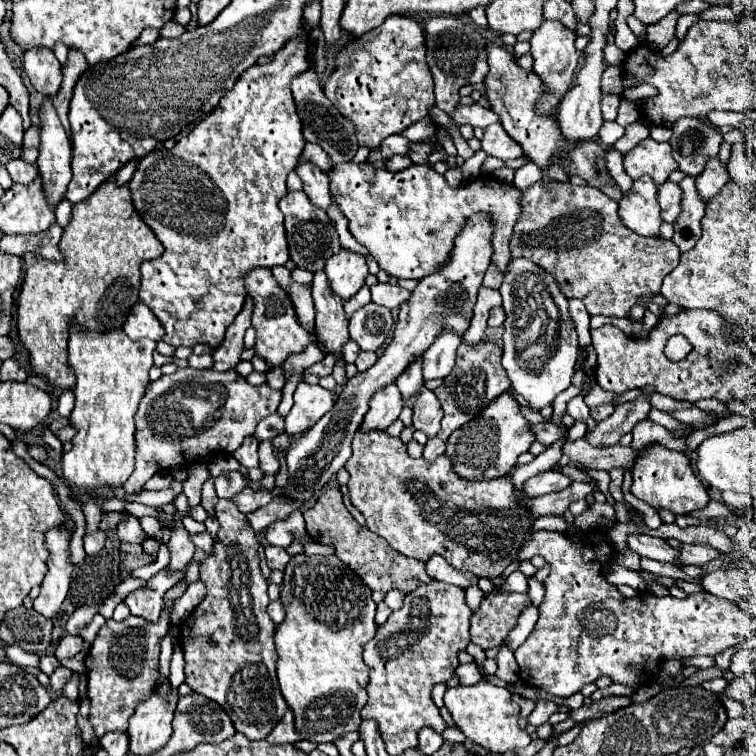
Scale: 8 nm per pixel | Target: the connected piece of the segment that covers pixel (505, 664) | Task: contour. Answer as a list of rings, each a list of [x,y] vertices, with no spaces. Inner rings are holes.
[[[503,642],[499,646],[499,651],[497,652],[497,672],[495,676],[501,678],[503,682],[507,684],[515,684],[519,678],[517,678],[517,662],[515,662],[514,652],[511,648],[505,648],[507,642]]]

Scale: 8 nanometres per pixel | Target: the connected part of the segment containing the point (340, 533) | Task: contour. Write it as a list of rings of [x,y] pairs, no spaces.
[[[325,488],[325,492],[317,498],[317,502],[303,512],[307,534],[325,546],[333,546],[335,556],[339,556],[341,562],[345,562],[359,578],[373,590],[387,594],[389,590],[401,590],[403,594],[415,590],[421,584],[431,584],[435,578],[431,578],[425,570],[425,562],[407,558],[399,554],[397,550],[391,550],[383,538],[367,530],[367,526],[361,526],[355,522],[355,518],[349,514],[349,510],[343,504],[343,494],[339,488]]]

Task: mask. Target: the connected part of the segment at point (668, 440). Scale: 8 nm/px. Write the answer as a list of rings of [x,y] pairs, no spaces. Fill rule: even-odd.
[[[643,420],[643,424],[637,422],[635,428],[633,428],[631,448],[639,450],[639,448],[643,448],[645,444],[651,444],[651,442],[659,442],[669,450],[679,450],[679,452],[687,450],[687,438],[685,436],[675,438],[671,430],[659,426],[659,424],[651,422],[651,420]]]

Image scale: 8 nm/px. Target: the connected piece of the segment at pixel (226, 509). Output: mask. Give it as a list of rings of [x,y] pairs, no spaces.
[[[221,498],[215,506],[215,518],[219,520],[217,542],[213,544],[213,552],[201,562],[201,582],[207,588],[207,596],[193,610],[193,614],[181,626],[181,648],[185,654],[185,676],[187,684],[203,694],[209,700],[215,700],[233,720],[233,726],[239,734],[249,740],[263,740],[279,718],[287,712],[287,702],[281,696],[275,664],[277,652],[273,644],[275,624],[267,614],[267,580],[259,568],[257,554],[257,534],[247,522],[247,516],[237,510],[237,504],[231,498]]]

